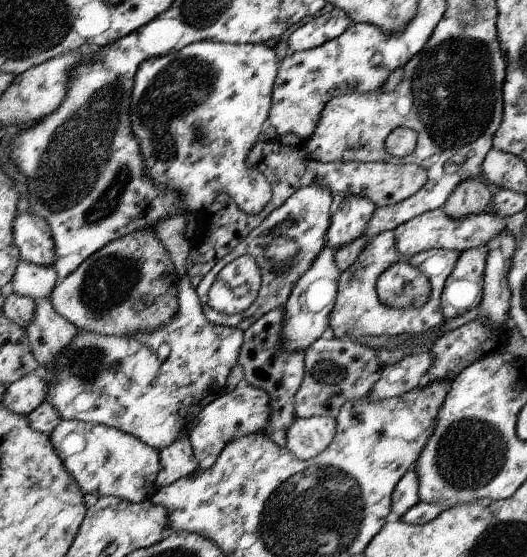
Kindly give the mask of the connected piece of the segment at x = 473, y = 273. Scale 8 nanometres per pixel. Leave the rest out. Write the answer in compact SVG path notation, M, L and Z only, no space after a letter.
M487 246L463 251L442 291L442 314L447 320L477 308L485 294Z

